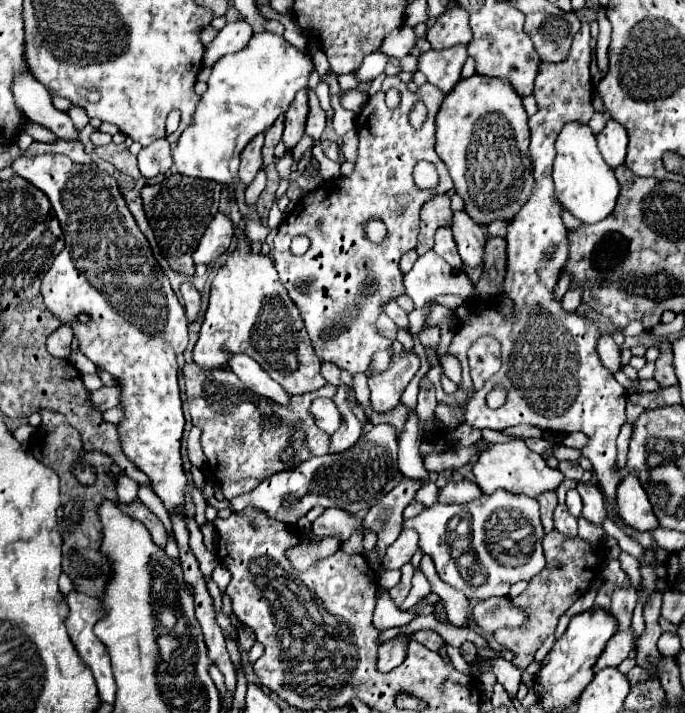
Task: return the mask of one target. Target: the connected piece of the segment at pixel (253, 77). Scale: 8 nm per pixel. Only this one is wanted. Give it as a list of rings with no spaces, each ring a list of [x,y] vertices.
[[[255,33],[245,49],[223,55],[213,67],[207,81],[209,89],[197,105],[193,123],[183,131],[173,149],[177,171],[223,185],[235,183],[243,147],[285,113],[295,93],[307,87],[313,69],[315,65],[309,55],[273,33]]]

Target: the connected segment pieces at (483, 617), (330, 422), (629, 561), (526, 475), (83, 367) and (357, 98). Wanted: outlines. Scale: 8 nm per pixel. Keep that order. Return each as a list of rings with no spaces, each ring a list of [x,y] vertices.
[[[491,597],[485,601],[479,601],[473,607],[473,621],[475,625],[487,633],[493,635],[497,629],[509,625],[509,627],[521,627],[525,613],[519,607],[513,607],[507,597]]]
[[[323,397],[315,399],[309,407],[309,413],[313,415],[317,427],[329,435],[333,435],[337,431],[337,427],[341,425],[341,413],[337,411],[337,407],[331,399],[323,399]]]
[[[621,553],[619,561],[621,561],[621,569],[629,575],[629,579],[633,581],[635,591],[639,593],[643,589],[643,577],[641,577],[641,571],[639,571],[639,567],[641,567],[639,561],[635,557],[631,557],[629,553]]]
[[[511,439],[507,443],[495,443],[489,445],[477,463],[473,465],[475,483],[481,487],[483,493],[491,495],[497,489],[507,489],[511,493],[523,493],[529,497],[537,497],[545,491],[553,491],[563,481],[563,475],[559,469],[551,469],[545,459],[539,453],[533,453],[523,439]]]
[[[75,349],[75,351],[69,355],[69,361],[79,369],[81,375],[85,375],[85,373],[95,373],[95,371],[97,371],[97,367],[95,367],[79,349]]]
[[[353,89],[344,93],[343,96],[340,97],[340,103],[343,108],[359,114],[363,105],[367,102],[367,99],[369,99],[367,94]]]

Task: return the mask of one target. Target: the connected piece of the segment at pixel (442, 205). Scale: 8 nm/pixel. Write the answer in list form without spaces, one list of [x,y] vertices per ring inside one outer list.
[[[435,195],[421,209],[421,233],[417,243],[417,253],[423,255],[433,249],[433,235],[439,227],[447,227],[453,211],[449,207],[449,195]]]

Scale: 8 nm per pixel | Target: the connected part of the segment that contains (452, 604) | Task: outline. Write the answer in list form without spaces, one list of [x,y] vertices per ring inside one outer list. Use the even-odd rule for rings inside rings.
[[[423,555],[419,569],[421,569],[421,571],[425,573],[425,577],[431,581],[431,587],[433,587],[431,591],[443,599],[443,603],[445,603],[445,607],[447,607],[449,623],[453,623],[455,627],[471,627],[471,623],[469,623],[471,601],[465,599],[465,597],[461,595],[461,591],[457,591],[455,587],[445,585],[445,583],[439,579],[439,575],[437,575],[437,571],[435,571],[435,565],[433,565],[433,561],[431,561],[429,555]]]

